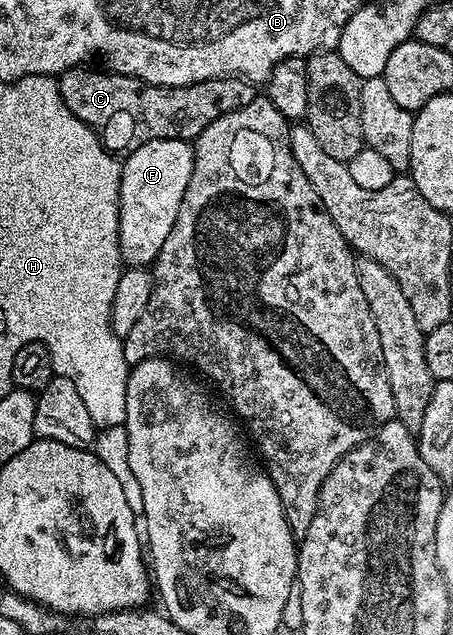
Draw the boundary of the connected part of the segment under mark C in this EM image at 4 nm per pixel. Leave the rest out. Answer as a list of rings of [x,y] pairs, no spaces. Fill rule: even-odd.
[[[96,67],[68,69],[59,74],[58,84],[62,103],[66,103],[82,123],[89,125],[113,155],[133,153],[142,143],[154,139],[191,142],[202,135],[214,119],[238,111],[238,107],[246,107],[246,103],[258,95],[257,86],[242,77],[206,79],[202,83],[167,89],[164,85],[148,85],[137,77],[101,71]]]

